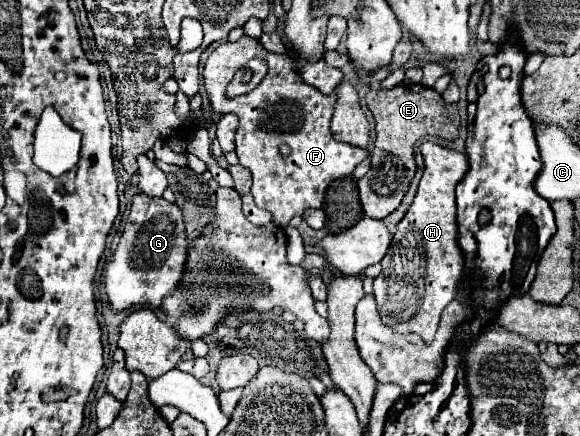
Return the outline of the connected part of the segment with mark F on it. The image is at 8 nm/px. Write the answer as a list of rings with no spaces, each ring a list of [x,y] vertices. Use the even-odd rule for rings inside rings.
[[[242,36],[238,42],[222,42],[208,56],[202,78],[214,112],[236,112],[240,116],[240,126],[236,130],[236,154],[240,164],[252,172],[252,196],[256,206],[272,212],[274,224],[282,228],[288,226],[294,216],[302,216],[304,210],[322,208],[324,192],[330,182],[352,174],[354,168],[368,156],[368,150],[354,148],[332,138],[330,118],[338,100],[338,90],[322,94],[318,88],[302,82],[302,76],[288,54],[272,54],[256,38]],[[252,58],[264,60],[268,64],[268,74],[252,92],[228,98],[226,88],[230,80]],[[282,144],[290,146],[290,156],[286,158],[278,152]]]

